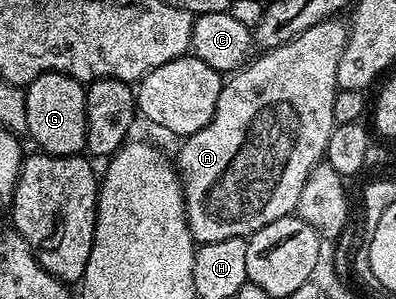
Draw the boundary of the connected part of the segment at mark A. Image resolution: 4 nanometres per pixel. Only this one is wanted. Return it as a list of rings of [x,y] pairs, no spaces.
[[[340,18],[323,20],[290,42],[261,51],[257,60],[255,57],[224,80],[214,116],[202,130],[183,137],[181,144],[184,145],[174,156],[180,183],[184,185],[188,229],[197,245],[222,242],[235,236],[247,238],[262,230],[262,226],[295,213],[302,186],[306,186],[306,178],[313,168],[325,159],[330,134],[337,125],[334,98],[338,91],[338,58],[342,58],[347,41],[348,24],[345,21]]]

